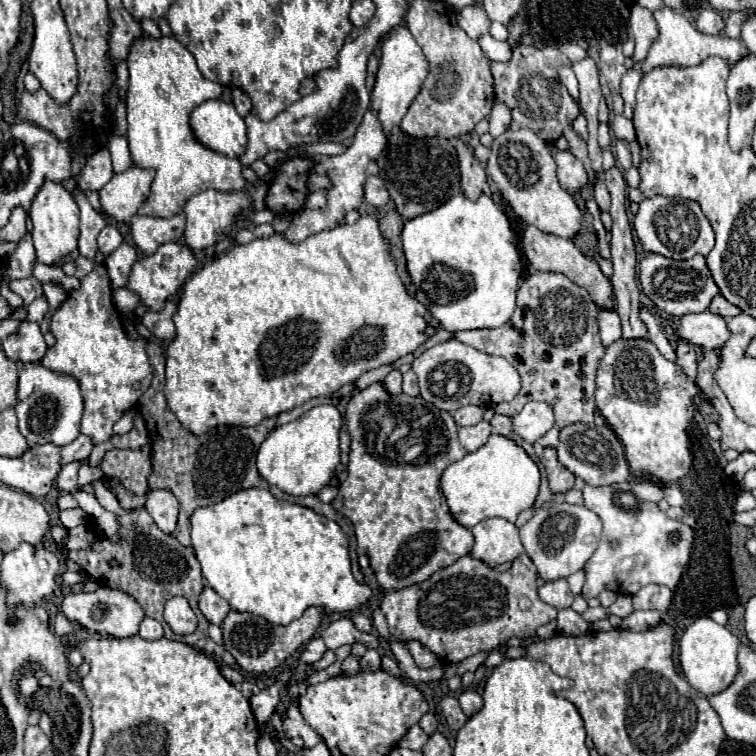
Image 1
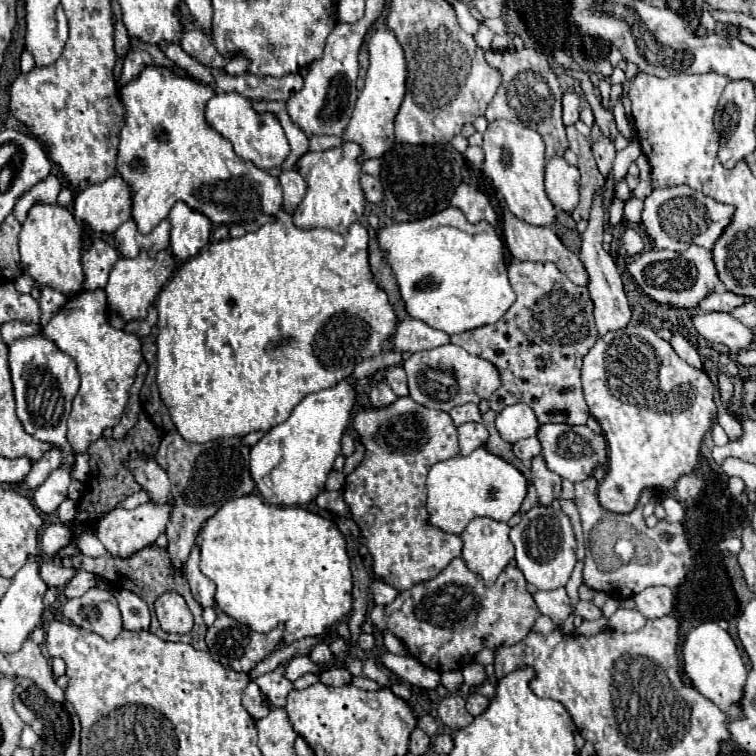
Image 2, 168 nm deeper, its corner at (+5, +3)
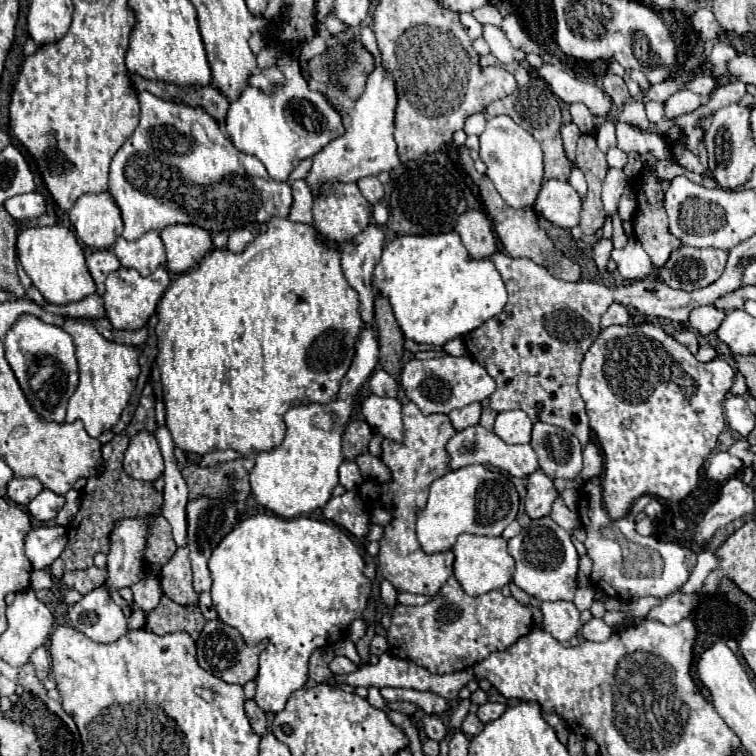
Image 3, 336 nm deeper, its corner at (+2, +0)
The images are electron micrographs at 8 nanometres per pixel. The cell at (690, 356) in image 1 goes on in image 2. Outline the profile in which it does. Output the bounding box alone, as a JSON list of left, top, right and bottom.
[671,335,703,369]

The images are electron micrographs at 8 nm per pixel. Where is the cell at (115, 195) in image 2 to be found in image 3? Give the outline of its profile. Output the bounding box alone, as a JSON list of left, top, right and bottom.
[68,192,124,250]

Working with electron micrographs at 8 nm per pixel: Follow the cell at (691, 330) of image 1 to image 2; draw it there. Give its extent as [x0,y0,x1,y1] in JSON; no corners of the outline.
[693,313,753,353]

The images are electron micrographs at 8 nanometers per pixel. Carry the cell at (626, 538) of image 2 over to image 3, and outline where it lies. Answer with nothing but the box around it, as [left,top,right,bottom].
[580,478,696,602]

